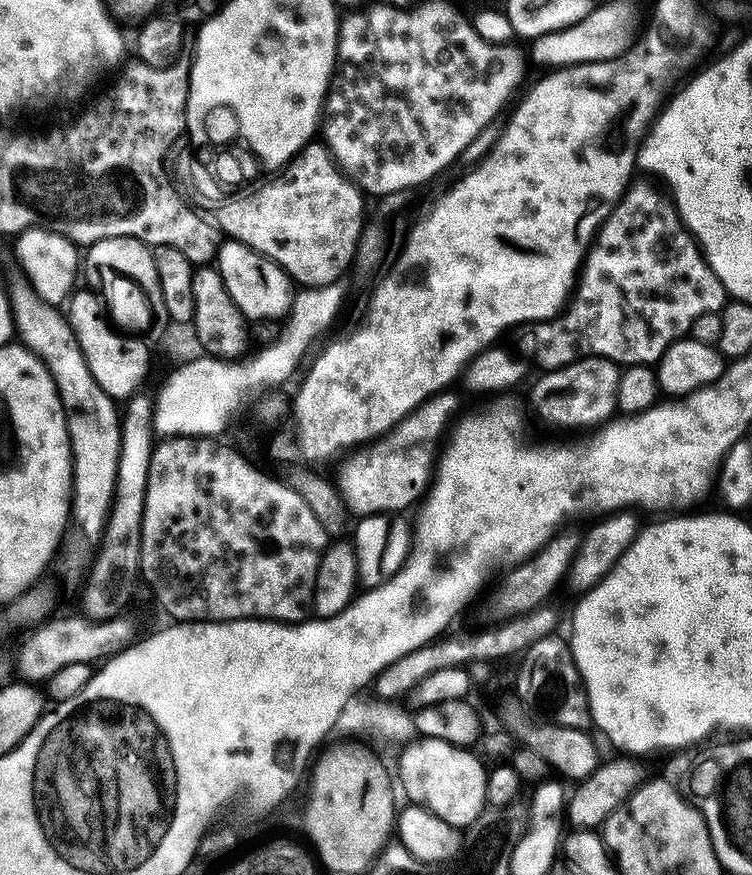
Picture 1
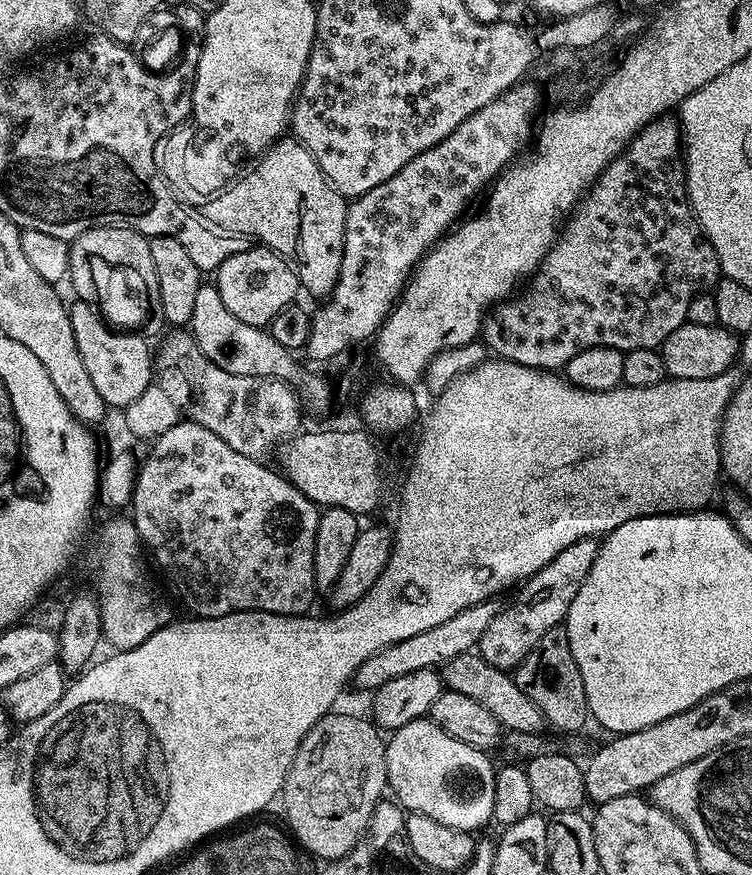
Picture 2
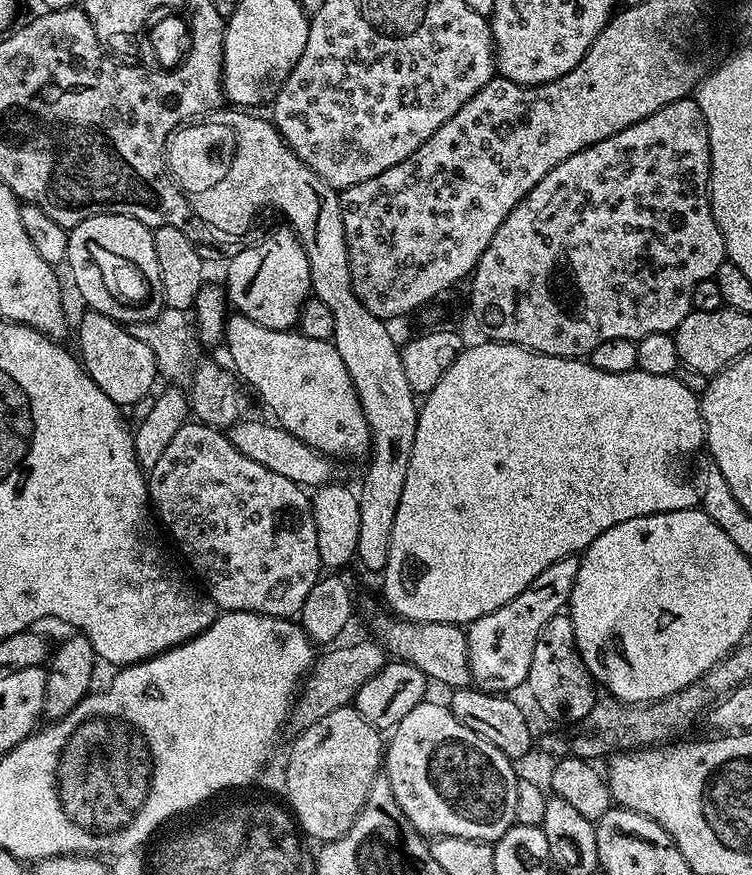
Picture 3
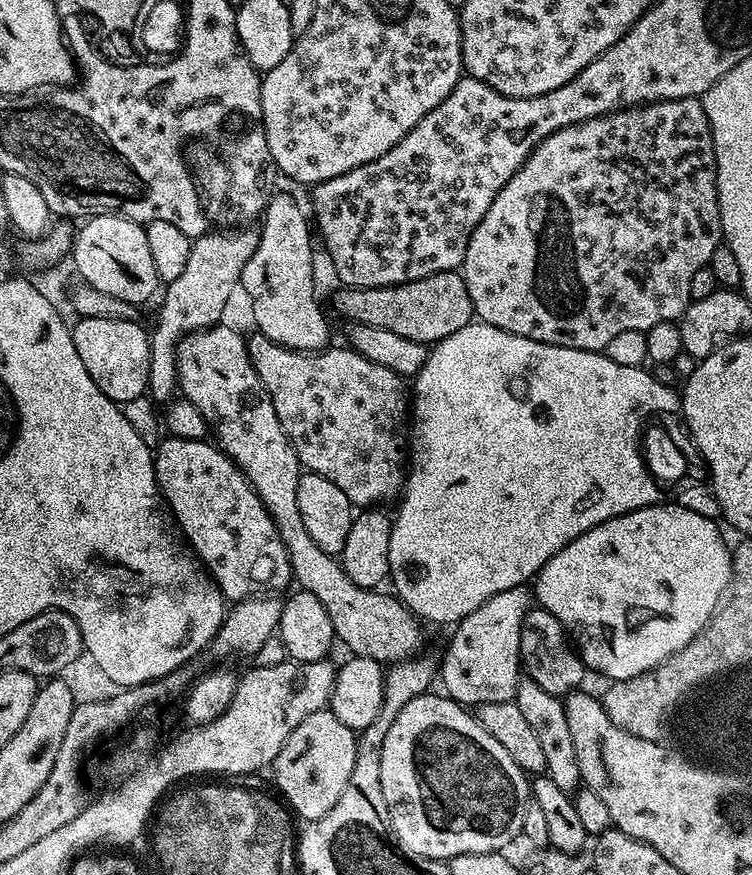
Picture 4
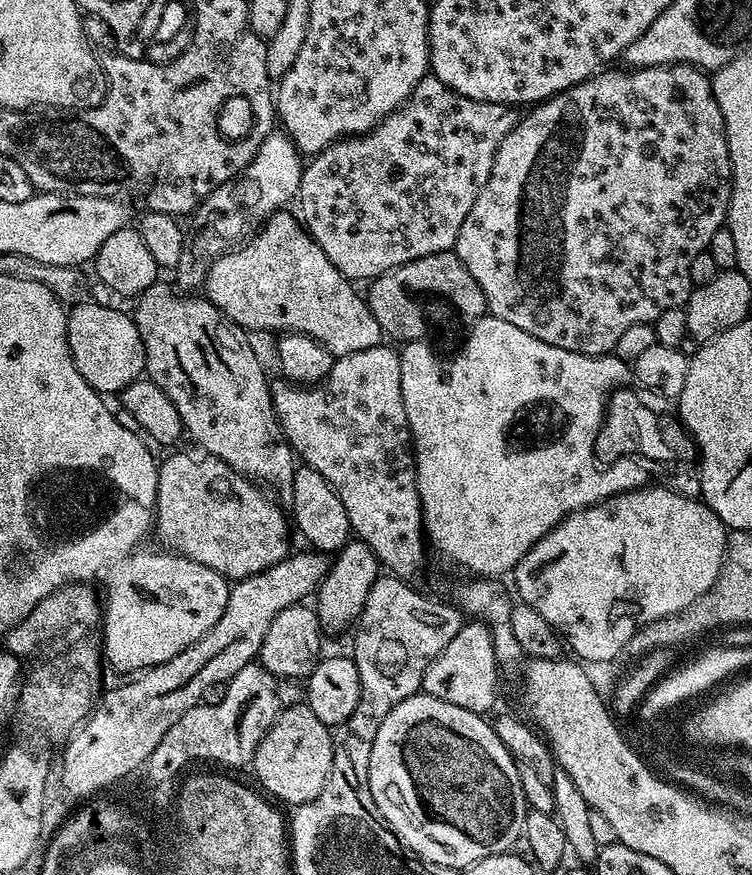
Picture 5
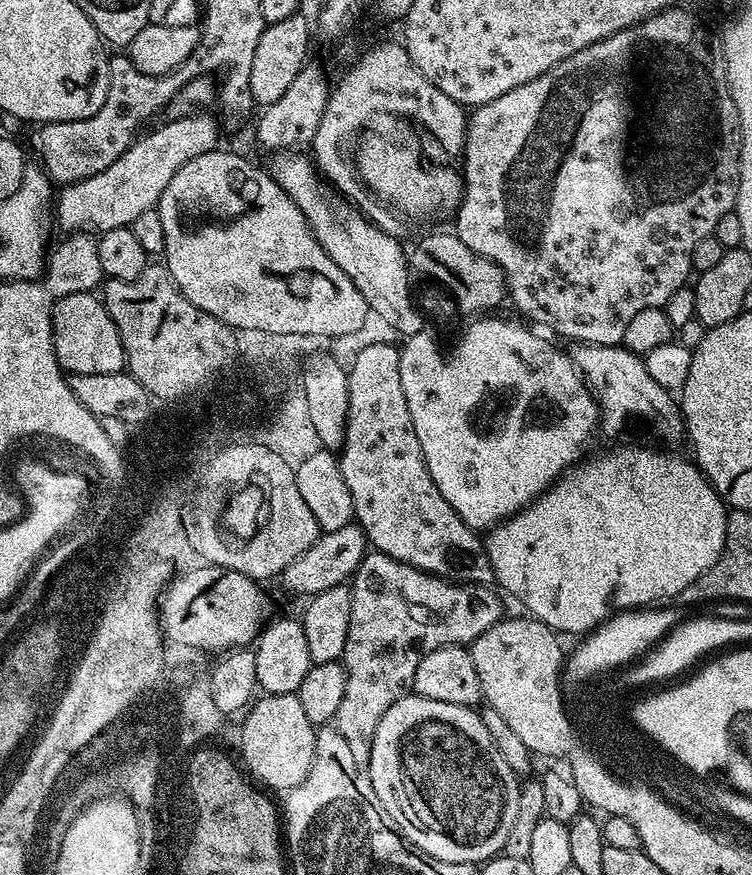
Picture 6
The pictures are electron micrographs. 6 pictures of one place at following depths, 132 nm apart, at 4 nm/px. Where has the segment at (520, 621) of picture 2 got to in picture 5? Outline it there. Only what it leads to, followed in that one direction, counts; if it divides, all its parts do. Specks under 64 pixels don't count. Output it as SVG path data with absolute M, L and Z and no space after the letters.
M464 622L458 634L446 642L442 654L426 666L422 692L426 696L442 698L442 702L450 702L450 706L462 706L462 710L488 714L500 692L500 672L502 668L494 654L494 642L487 624Z

